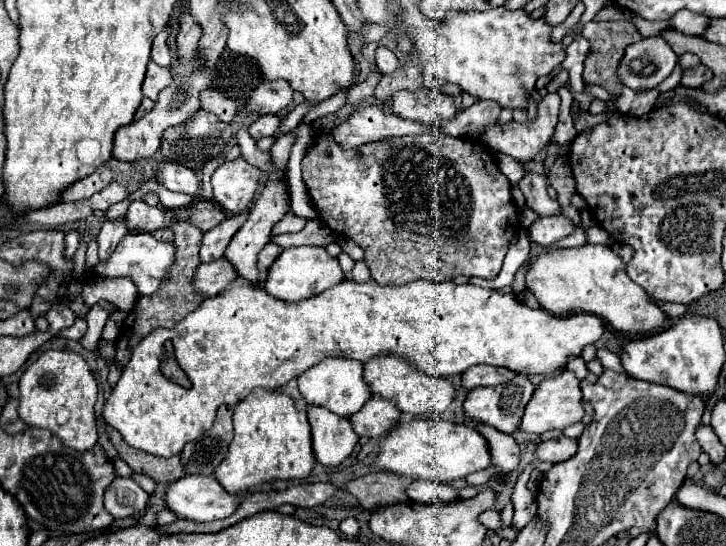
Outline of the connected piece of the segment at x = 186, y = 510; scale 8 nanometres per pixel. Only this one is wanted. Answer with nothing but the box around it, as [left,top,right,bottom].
[165,475,241,523]

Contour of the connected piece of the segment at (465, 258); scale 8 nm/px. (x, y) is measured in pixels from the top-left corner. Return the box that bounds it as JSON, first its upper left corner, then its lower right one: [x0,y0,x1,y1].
[303,131,519,285]

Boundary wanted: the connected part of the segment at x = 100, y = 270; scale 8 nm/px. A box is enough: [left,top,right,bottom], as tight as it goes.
[91,233,175,295]

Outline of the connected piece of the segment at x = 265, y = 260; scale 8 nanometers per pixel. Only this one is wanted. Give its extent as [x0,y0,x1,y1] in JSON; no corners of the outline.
[257,243,281,271]

